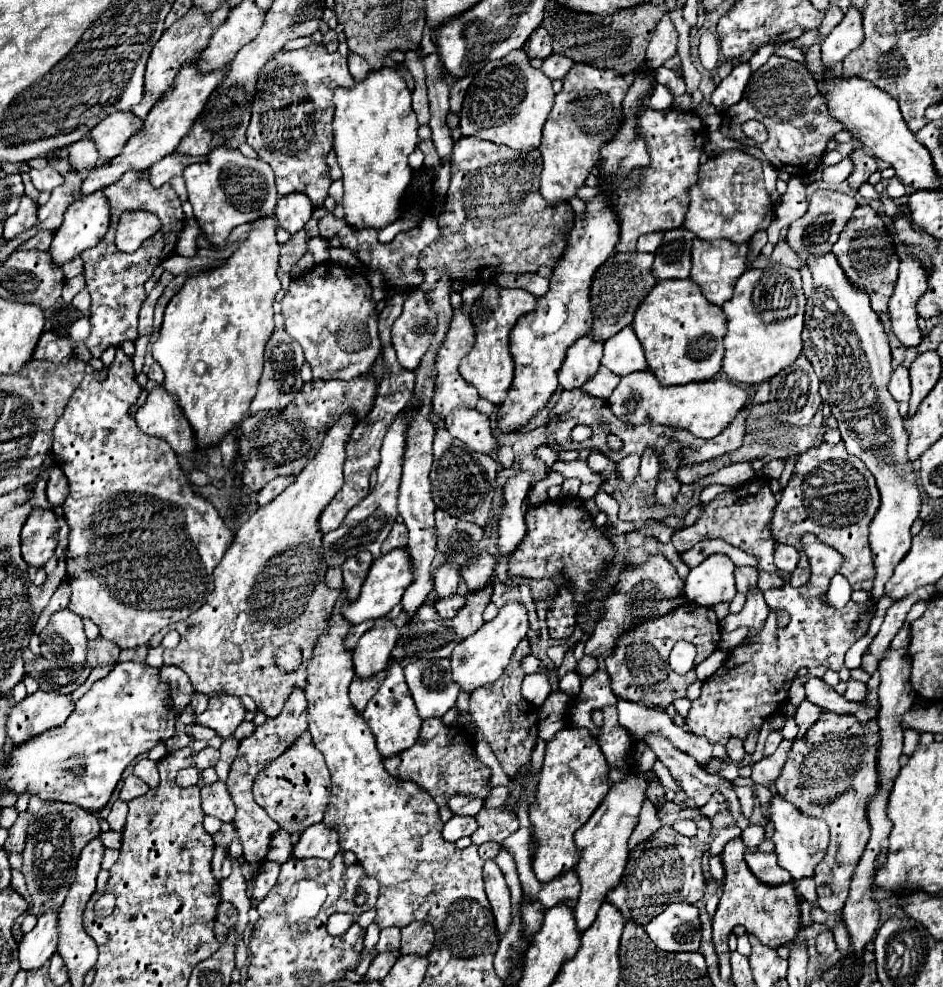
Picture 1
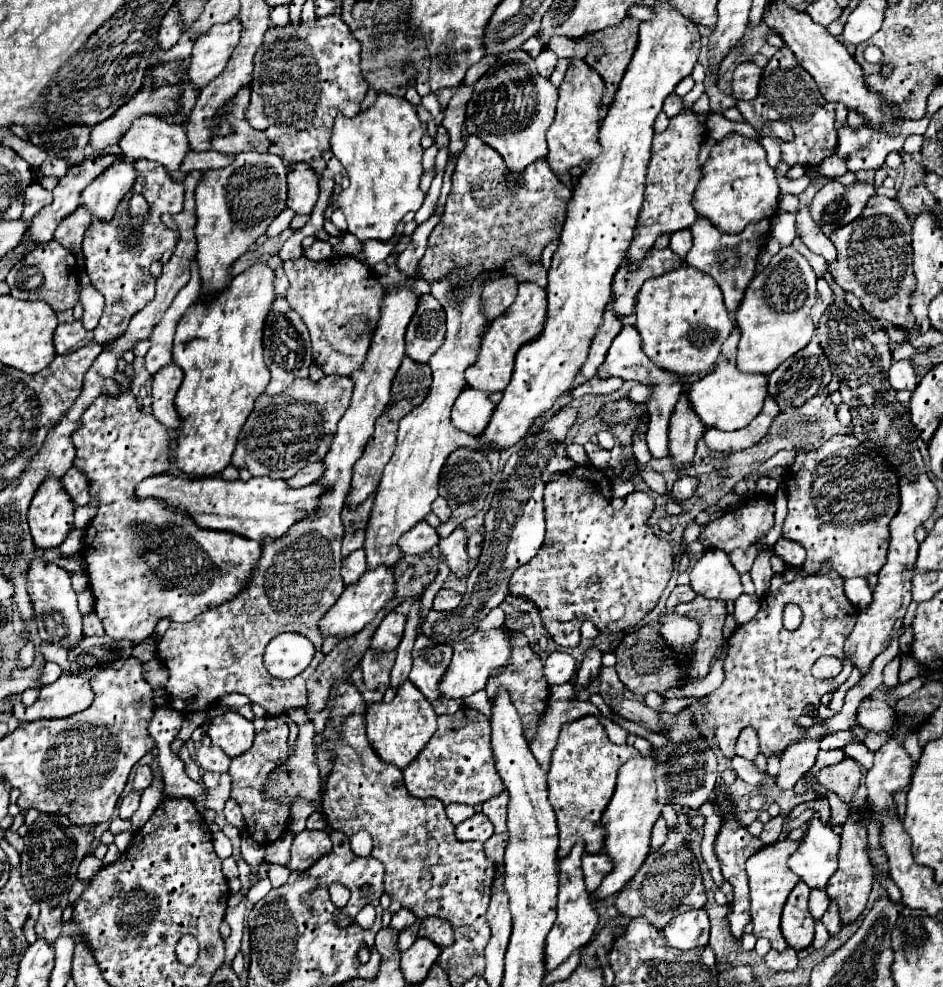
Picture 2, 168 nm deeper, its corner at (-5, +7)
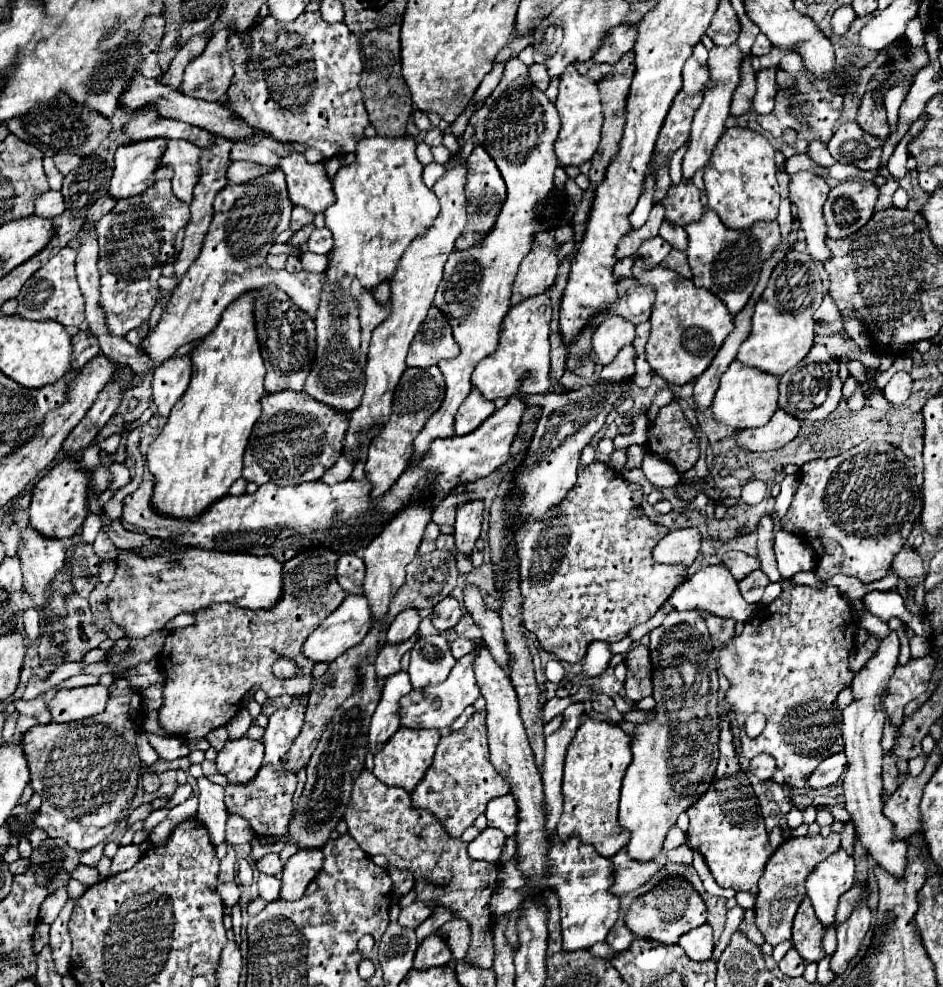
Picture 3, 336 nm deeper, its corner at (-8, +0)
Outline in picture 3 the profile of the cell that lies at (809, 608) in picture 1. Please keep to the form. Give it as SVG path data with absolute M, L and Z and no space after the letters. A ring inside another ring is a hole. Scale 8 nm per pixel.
M783 579L780 585L780 596L771 605L759 609L751 617L751 621L745 623L743 633L739 637L733 637L719 651L719 669L731 681L727 701L735 707L739 727L743 727L745 719L755 711L761 711L767 717L767 727L759 737L749 739L745 733L741 733L741 753L747 759L753 759L759 753L775 757L777 767L785 775L785 783L789 787L805 787L807 777L813 773L819 761L845 751L845 741L841 735L843 715L837 709L835 701L839 691L845 689L853 679L847 667L847 659L855 645L857 623L853 623L851 605L845 601L837 587L818 590L795 585L787 579Z

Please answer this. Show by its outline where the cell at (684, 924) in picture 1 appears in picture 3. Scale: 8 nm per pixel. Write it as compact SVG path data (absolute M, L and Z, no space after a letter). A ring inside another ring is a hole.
M705 923L699 929L693 929L691 933L683 935L679 939L679 945L685 949L685 953L695 961L707 961L713 953L713 929Z

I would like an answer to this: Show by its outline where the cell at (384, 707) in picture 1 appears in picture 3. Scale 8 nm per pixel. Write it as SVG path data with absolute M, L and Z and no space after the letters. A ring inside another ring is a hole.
M399 729L399 733L395 733L395 737L391 737L391 741L387 745L383 745L383 749L375 755L373 775L389 787L401 787L407 793L411 793L415 789L415 785L425 777L425 771L431 767L437 743L439 743L437 729L417 729L417 731Z

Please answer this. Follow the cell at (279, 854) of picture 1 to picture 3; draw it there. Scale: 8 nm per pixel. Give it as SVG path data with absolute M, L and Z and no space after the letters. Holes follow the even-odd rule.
M269 853L267 857L259 859L255 867L259 869L259 873L265 873L265 875L275 875L277 871L281 871L281 861L279 861L279 855Z

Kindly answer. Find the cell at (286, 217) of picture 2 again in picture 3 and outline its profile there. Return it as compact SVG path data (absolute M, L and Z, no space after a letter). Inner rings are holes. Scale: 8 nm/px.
M295 207L295 209L293 209L293 217L291 217L291 229L293 229L293 231L299 231L301 227L313 223L313 217L315 217L315 215L313 215L311 211L307 211L305 207Z

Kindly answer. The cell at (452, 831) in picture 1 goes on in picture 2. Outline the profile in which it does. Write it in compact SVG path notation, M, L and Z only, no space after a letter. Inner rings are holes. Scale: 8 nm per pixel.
M474 814L456 826L456 838L458 840L486 842L492 834L494 834L492 822L488 822L488 818L484 814Z

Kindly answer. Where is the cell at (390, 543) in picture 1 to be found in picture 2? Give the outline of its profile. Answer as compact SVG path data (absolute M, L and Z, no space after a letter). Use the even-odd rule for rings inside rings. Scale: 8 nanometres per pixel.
M418 522L414 528L410 528L408 532L404 532L398 540L402 554L422 554L428 552L430 548L434 548L438 544L438 534L436 530L428 524L428 522Z

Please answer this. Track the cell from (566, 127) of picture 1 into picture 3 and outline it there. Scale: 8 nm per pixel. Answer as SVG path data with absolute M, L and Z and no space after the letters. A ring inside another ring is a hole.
M569 65L565 69L565 73L561 75L555 107L561 117L561 131L555 141L557 159L561 165L577 165L579 167L593 157L593 153L599 145L599 133L601 133L601 125L603 125L599 89L593 81L587 81L587 77L579 75L579 71L573 65Z

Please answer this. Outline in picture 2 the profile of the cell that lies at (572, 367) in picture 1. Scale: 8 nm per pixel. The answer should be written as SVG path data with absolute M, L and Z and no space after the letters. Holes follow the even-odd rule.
M606 310L606 312L604 312L604 322L602 322L602 326L598 328L598 332L596 332L596 336L594 336L594 340L592 340L592 344L590 344L588 358L586 358L584 366L580 368L580 374L582 374L586 380L592 378L592 376L596 376L596 370L598 370L598 366L604 362L606 352L608 352L612 340L618 336L620 328L622 328L620 318L616 318L616 314L614 314L612 310Z

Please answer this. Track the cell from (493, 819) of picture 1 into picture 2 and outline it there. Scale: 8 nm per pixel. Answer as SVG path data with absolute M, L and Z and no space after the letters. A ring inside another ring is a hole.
M508 792L484 802L482 812L494 824L494 832L506 832L508 830L508 826L506 826L506 804L508 804Z

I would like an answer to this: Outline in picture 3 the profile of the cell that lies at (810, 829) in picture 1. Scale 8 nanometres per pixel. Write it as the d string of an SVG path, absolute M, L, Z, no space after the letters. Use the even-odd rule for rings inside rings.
M843 849L815 867L807 877L807 893L823 927L835 925L839 897L855 885L855 861Z

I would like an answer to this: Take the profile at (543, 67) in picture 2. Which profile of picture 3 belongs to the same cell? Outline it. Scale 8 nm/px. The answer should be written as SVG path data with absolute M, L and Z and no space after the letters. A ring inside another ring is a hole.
M531 65L531 67L529 67L529 79L531 79L531 83L533 83L539 91L545 91L545 89L549 87L547 67L545 67L545 65Z

